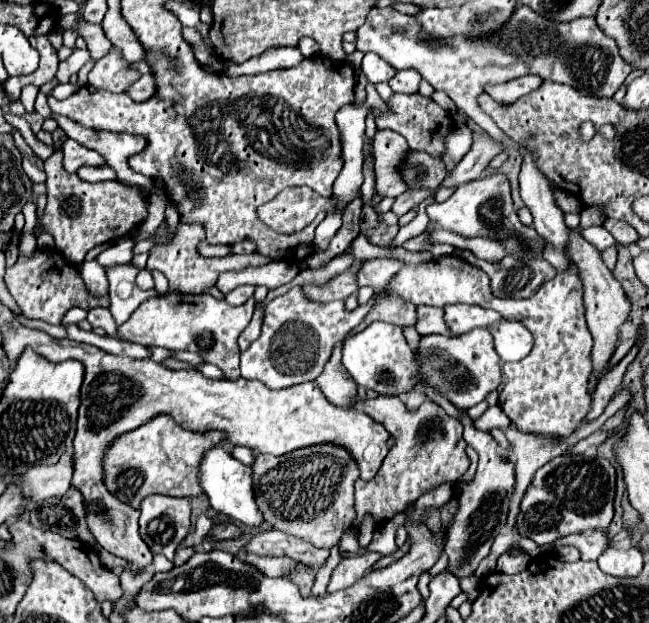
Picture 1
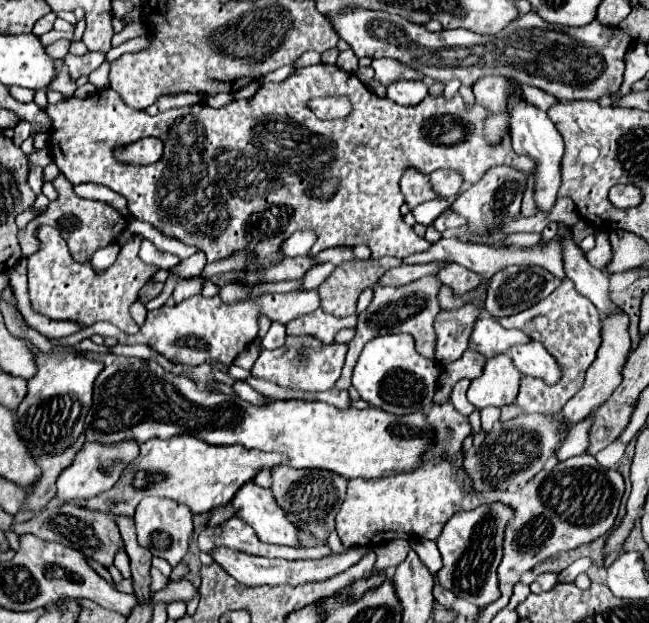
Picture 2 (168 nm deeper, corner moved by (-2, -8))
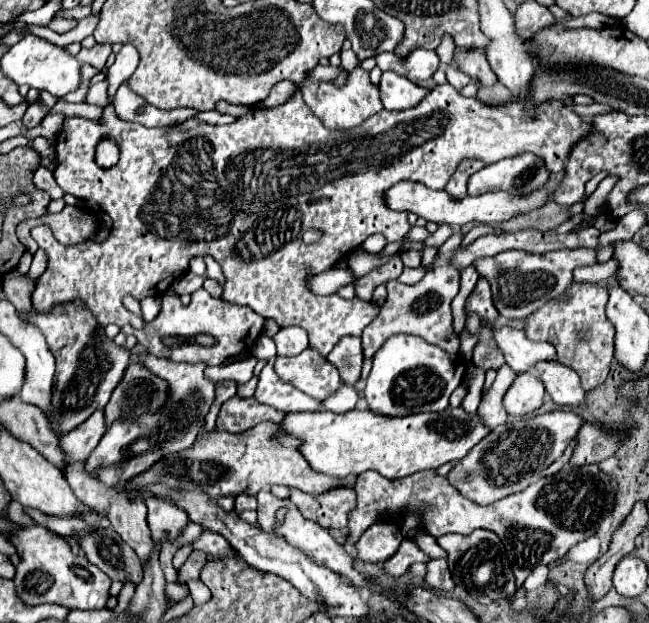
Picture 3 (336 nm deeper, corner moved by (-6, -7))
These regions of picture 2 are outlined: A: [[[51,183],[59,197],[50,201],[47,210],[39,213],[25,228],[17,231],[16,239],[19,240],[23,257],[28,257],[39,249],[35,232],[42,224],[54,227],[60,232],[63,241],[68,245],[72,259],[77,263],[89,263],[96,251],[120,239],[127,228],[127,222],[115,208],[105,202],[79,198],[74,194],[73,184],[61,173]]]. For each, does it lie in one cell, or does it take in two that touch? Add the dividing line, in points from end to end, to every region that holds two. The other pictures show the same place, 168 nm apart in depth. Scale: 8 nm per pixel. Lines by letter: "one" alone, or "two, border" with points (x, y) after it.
A: one

